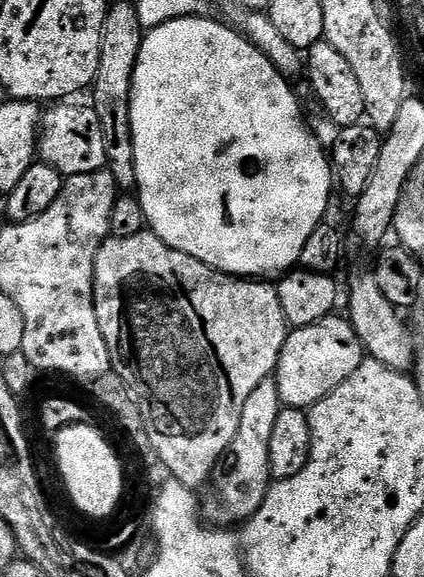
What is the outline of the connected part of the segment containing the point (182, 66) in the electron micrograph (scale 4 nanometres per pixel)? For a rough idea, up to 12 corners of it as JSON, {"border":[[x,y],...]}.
{"border":[[207,16],[147,30],[147,228],[219,273],[299,266],[334,190],[285,77]]}

